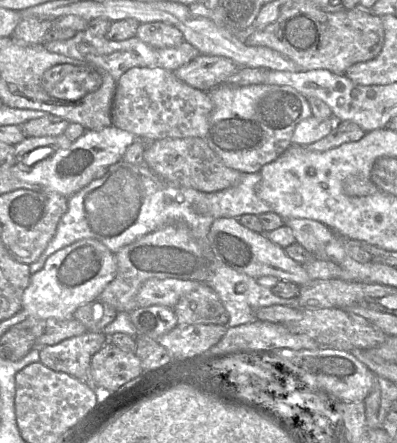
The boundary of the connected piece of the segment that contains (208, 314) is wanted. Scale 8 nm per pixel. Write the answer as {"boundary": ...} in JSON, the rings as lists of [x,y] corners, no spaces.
{"boundary":[[[207,283],[181,297],[174,311],[178,325],[226,325],[229,319],[218,294]]]}

